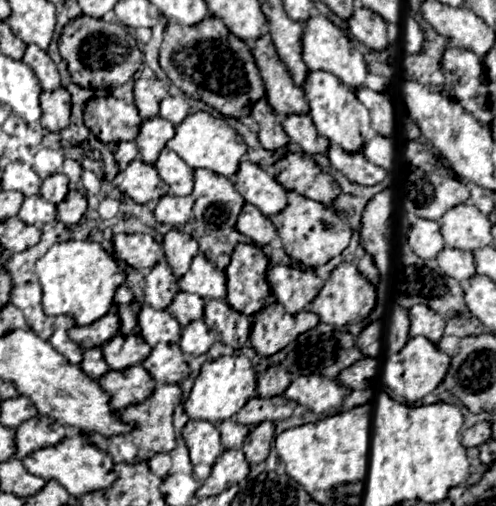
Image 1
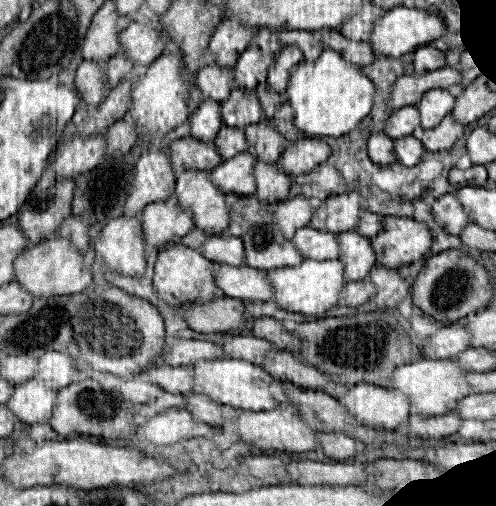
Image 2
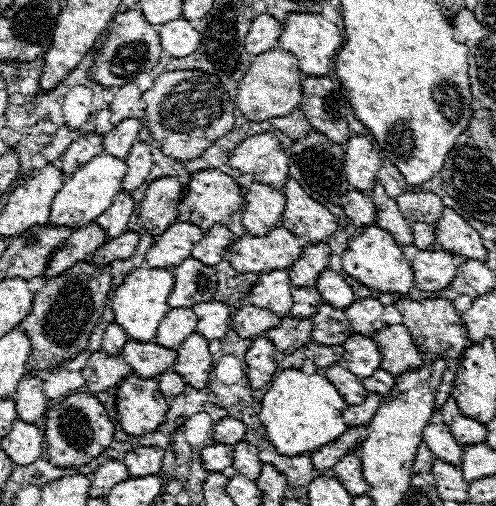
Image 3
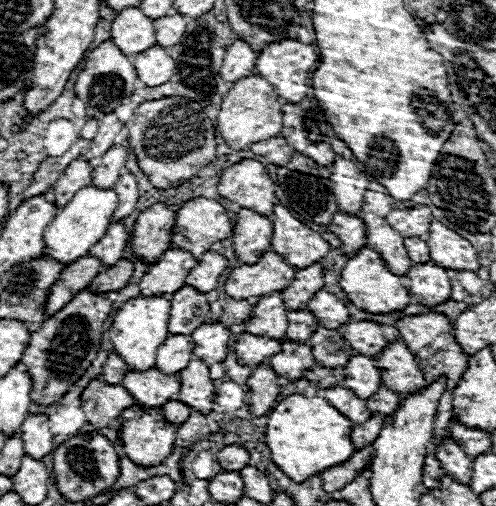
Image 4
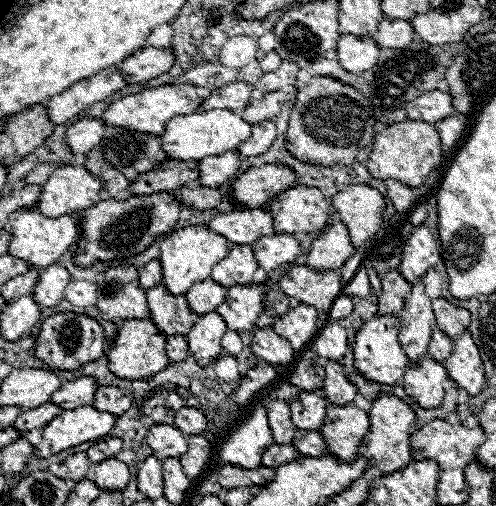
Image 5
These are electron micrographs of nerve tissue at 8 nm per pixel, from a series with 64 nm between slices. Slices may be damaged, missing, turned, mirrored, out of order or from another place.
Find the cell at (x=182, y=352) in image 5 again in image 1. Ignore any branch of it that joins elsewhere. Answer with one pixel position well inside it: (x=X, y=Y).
(x=123, y=153)

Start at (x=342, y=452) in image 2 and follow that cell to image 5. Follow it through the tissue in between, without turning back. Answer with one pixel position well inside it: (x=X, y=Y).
(x=81, y=138)

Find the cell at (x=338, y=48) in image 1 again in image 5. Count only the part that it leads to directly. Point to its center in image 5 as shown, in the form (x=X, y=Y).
(x=149, y=113)

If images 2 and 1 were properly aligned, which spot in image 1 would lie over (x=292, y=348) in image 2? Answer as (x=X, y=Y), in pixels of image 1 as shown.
(x=270, y=110)

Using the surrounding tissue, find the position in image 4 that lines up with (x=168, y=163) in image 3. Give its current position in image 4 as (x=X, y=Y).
(x=153, y=196)

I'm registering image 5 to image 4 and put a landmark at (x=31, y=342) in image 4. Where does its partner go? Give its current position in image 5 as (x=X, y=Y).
(x=93, y=208)

